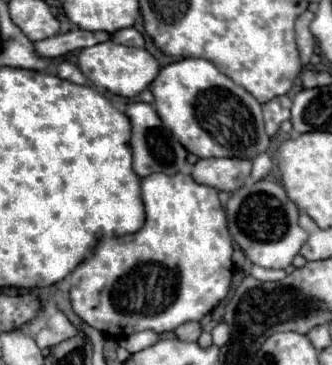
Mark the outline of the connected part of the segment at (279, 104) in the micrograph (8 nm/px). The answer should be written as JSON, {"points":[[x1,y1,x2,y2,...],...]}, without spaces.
{"points":[[287,95,275,97,267,103,263,103,263,119,265,119,265,131,273,139,279,131,279,125,291,117,291,99]]}

